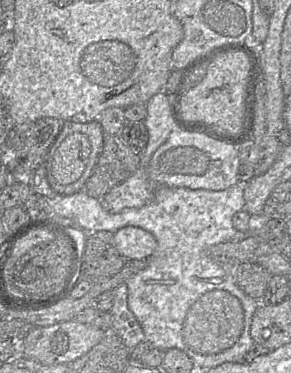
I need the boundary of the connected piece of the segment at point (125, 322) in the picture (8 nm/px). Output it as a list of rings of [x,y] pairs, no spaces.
[[[125,282],[114,289],[114,303],[109,313],[112,331],[129,350],[145,341],[142,327],[128,307],[128,287]]]

